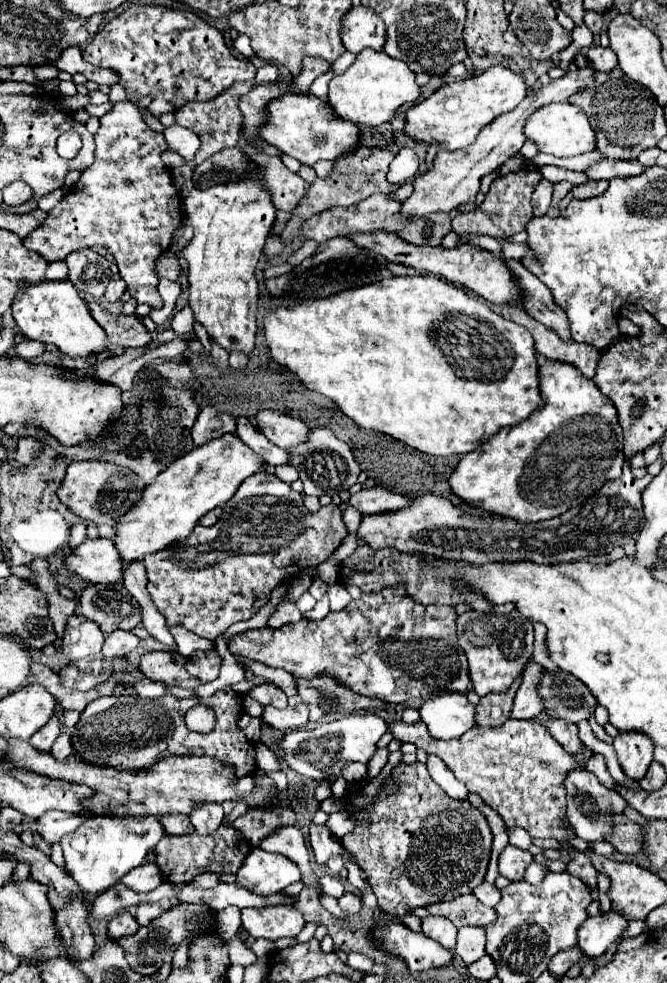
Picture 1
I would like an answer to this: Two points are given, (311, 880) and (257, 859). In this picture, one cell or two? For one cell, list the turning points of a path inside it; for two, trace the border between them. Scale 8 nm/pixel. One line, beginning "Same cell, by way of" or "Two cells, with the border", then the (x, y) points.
Two cells, with the border (258, 848), (264, 849), (269, 853), (279, 854), (293, 861), (301, 872), (301, 880)

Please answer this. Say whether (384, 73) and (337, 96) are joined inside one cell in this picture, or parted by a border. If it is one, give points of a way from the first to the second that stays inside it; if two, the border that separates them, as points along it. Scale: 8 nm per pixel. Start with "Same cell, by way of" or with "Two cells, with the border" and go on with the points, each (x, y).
Same cell, by way of (364, 92)

